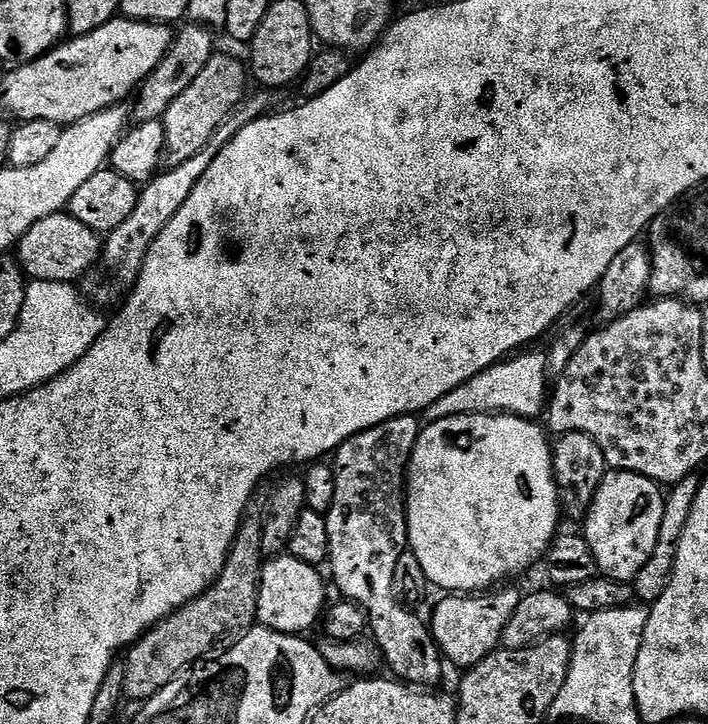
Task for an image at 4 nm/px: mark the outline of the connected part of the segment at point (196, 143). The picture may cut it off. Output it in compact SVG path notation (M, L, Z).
M214 54L210 62L206 62L202 74L198 74L198 78L194 78L194 82L190 82L190 86L186 86L186 90L182 90L174 102L170 102L170 110L166 110L163 118L166 142L162 161L165 169L177 168L182 166L182 162L190 162L194 154L212 142L216 131L246 99L250 85L249 69L245 65L243 68L232 56L220 55Z

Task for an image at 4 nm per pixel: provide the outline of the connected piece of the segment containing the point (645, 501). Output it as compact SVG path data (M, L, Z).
M615 470L604 473L594 502L582 521L582 535L590 550L594 550L599 575L611 580L635 581L638 570L650 562L650 554L658 546L664 498L661 485L642 474Z

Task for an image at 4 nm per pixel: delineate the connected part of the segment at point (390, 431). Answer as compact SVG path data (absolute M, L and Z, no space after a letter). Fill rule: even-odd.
M415 415L395 416L386 422L382 422L373 428L362 430L358 434L354 434L354 438L344 441L334 453L334 467L336 469L336 485L334 486L334 506L327 512L328 521L326 522L326 534L329 535L329 548L327 557L327 567L332 567L332 580L336 583L336 588L341 593L343 599L350 600L359 606L368 615L368 626L370 629L371 639L376 641L382 653L383 663L388 664L388 668L395 679L413 686L436 686L440 679L444 676L444 668L446 669L446 661L440 655L440 648L436 645L436 640L432 637L432 629L427 623L424 624L415 616L411 607L405 606L398 602L398 598L394 598L394 566L398 566L398 558L408 548L408 513L406 511L406 473L408 465L412 458L412 451L416 445L417 438L420 437L422 424Z

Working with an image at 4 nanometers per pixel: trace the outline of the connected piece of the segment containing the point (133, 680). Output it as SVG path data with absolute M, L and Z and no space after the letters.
M263 503L249 504L248 510L244 514L244 521L240 523L238 534L232 543L232 552L228 556L226 566L212 587L206 589L197 600L192 600L172 615L167 616L162 622L158 622L156 627L149 628L131 648L127 649L126 655L123 657L126 666L124 696L127 699L143 702L154 698L154 694L158 694L163 688L170 686L170 682L174 682L178 673L185 672L192 665L199 664L201 660L211 657L217 650L231 648L257 623L256 611L258 610L262 567L262 526L265 511Z

